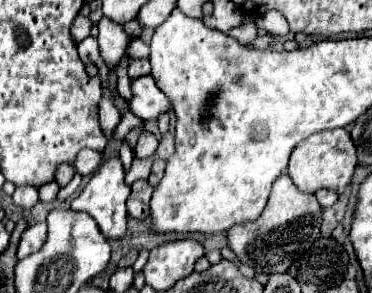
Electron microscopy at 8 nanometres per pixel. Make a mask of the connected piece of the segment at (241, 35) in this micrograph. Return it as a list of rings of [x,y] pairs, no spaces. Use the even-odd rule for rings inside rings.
[[[250,20],[250,22],[246,22],[246,24],[242,24],[242,26],[234,28],[234,30],[230,30],[228,36],[236,38],[244,46],[250,46],[254,42],[254,38],[256,38],[256,24]]]

